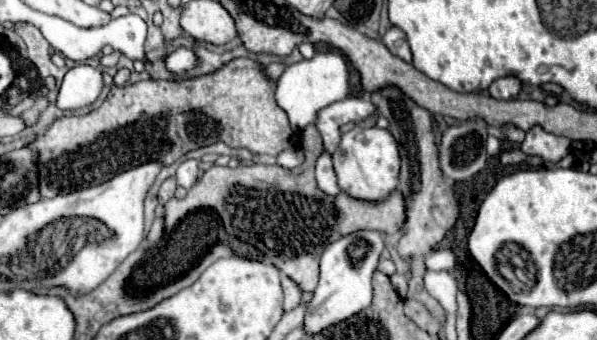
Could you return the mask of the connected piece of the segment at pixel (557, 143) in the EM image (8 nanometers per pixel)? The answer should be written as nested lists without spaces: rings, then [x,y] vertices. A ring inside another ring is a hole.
[[[539,127],[527,131],[525,141],[521,143],[521,151],[525,155],[535,155],[545,161],[547,167],[551,167],[555,161],[565,157],[569,153],[571,141],[567,137],[557,137],[553,133],[547,133]]]

